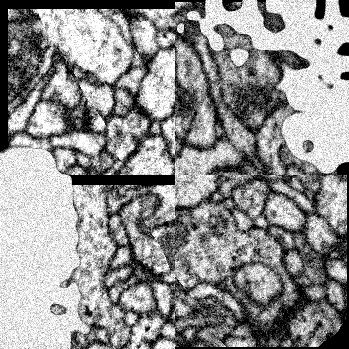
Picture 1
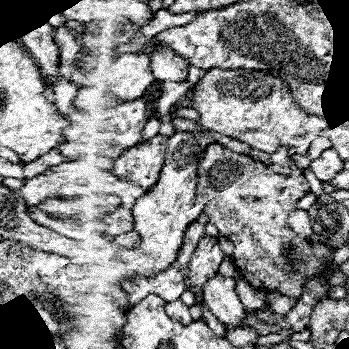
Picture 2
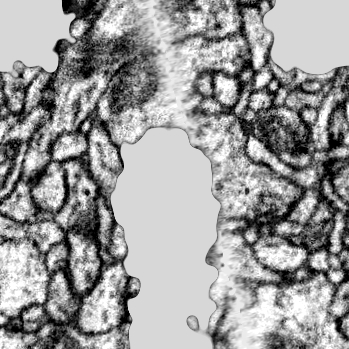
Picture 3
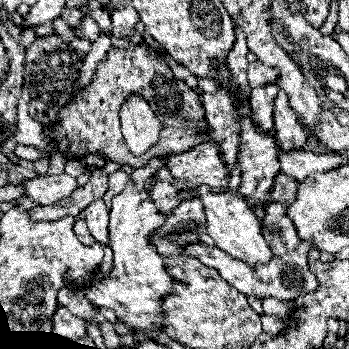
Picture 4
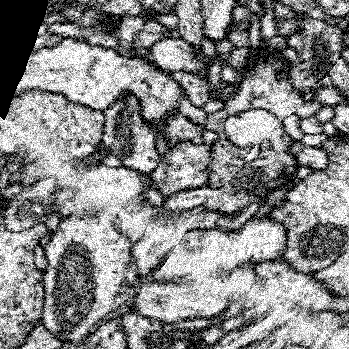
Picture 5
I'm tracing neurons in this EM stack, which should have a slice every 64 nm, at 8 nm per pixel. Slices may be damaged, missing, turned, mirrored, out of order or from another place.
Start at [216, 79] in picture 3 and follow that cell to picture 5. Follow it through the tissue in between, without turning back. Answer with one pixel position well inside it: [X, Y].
[314, 158]

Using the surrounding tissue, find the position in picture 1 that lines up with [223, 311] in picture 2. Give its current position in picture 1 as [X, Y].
[301, 220]

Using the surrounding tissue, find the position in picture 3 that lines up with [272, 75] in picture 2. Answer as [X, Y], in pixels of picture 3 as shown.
[129, 69]

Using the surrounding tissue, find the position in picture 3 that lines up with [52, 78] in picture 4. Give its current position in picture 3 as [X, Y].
[286, 147]

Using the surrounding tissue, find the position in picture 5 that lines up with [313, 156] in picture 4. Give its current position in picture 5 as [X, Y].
[152, 267]

